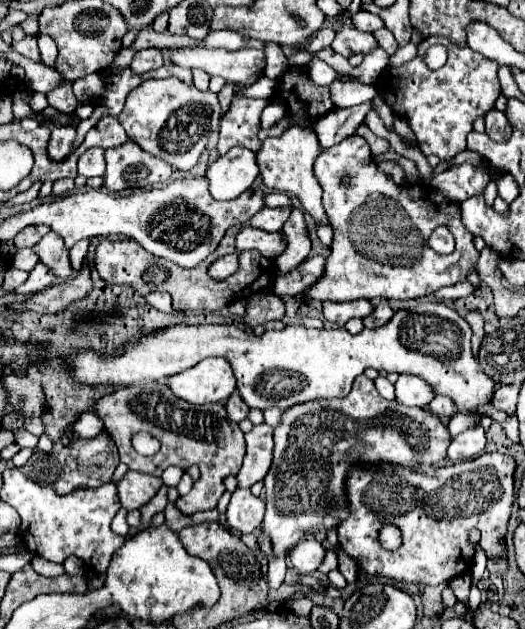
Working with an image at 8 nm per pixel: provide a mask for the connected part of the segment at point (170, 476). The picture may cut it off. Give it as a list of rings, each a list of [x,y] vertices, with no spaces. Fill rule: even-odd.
[[[167,467],[165,471],[163,471],[163,475],[161,475],[161,479],[163,479],[163,483],[167,485],[167,487],[177,487],[179,485],[179,481],[181,481],[181,477],[183,477],[183,469],[179,469],[179,467]]]

